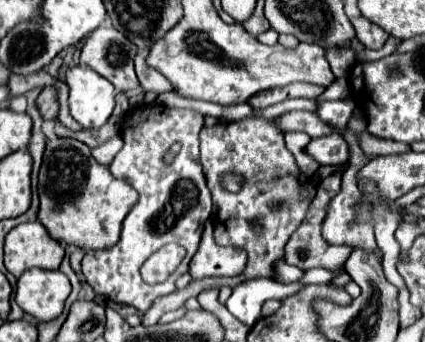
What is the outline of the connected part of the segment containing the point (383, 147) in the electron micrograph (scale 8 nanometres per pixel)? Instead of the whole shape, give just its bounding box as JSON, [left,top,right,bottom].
[359,131,409,155]

